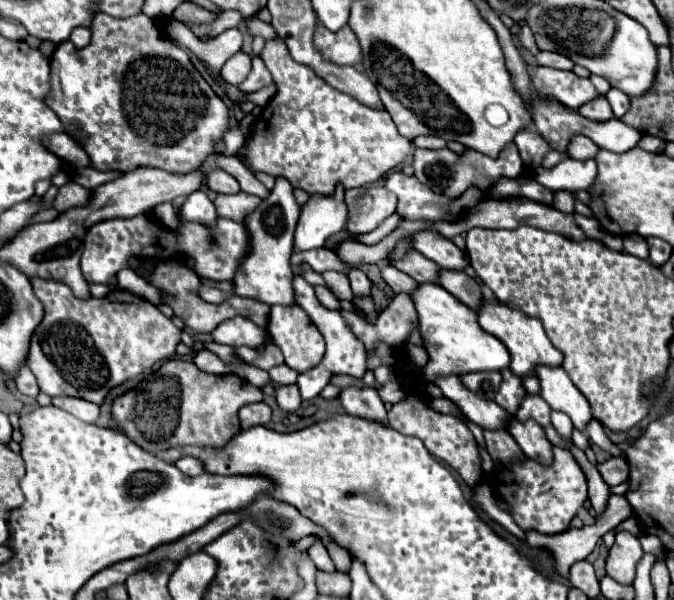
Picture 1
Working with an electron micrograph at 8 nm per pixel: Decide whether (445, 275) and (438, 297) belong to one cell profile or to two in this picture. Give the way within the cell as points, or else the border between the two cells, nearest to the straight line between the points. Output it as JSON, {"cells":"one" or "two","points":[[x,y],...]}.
{"cells":"two","points":[[438,283],[442,288],[450,292],[452,296],[460,300],[460,302],[463,302],[471,309],[475,309]]}

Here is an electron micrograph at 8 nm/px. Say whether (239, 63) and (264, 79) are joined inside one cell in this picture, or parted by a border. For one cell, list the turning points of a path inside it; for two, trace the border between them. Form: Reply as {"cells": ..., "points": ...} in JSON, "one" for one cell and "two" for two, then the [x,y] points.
{"cells":"two","points":[[237,85],[240,84],[240,82],[243,82],[247,78],[247,75],[252,71],[252,57]]}

